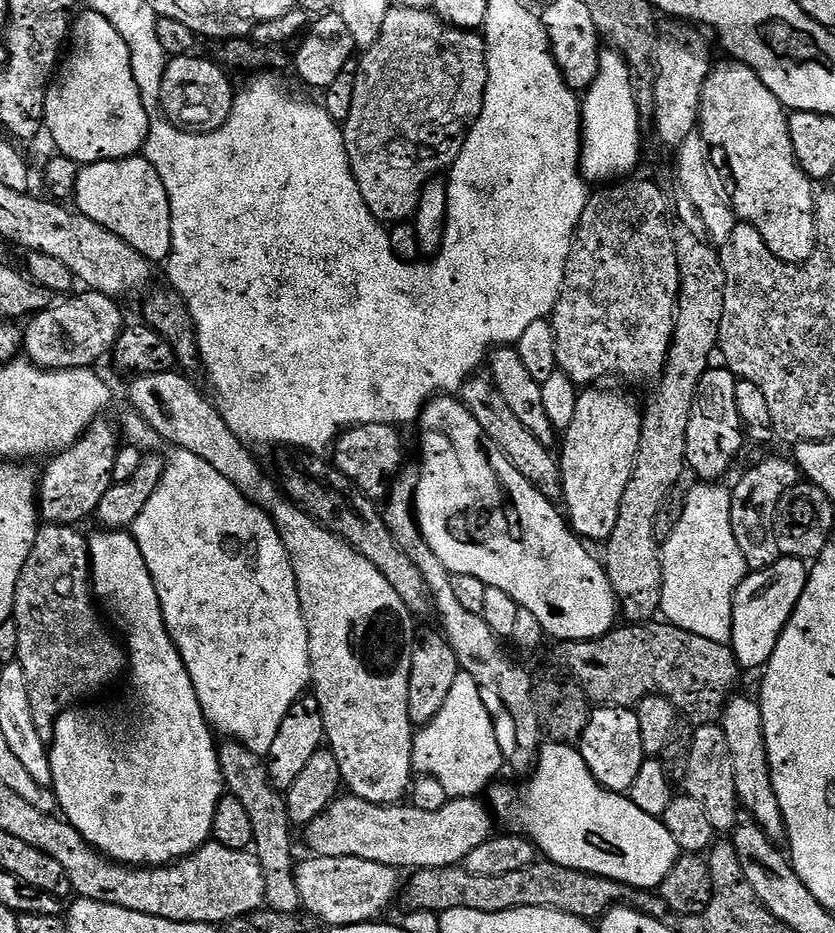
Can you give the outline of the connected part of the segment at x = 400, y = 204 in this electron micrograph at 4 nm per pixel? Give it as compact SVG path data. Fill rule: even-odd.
M393 7L386 14L386 22L382 22L382 34L378 34L378 42L374 42L374 46L363 49L361 56L364 57L358 60L354 102L350 106L350 114L342 121L344 145L350 162L350 170L358 182L358 190L362 190L362 198L366 202L366 206L377 220L385 225L395 226L401 222L411 221L415 217L416 207L420 201L420 191L430 181L437 179L441 174L447 173L451 169L452 163L456 161L466 142L472 124L482 114L484 95L488 85L488 53L484 47L483 35L472 30L453 28L452 25L444 23L435 11Z

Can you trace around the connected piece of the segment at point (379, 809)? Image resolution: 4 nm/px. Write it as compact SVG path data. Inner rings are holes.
M344 794L333 800L327 812L314 823L307 825L308 844L317 856L357 856L366 858L366 862L382 862L397 870L455 868L463 865L470 850L478 850L478 846L493 835L493 817L480 802L476 798L452 798L440 810L426 813L413 806L371 804L357 796Z

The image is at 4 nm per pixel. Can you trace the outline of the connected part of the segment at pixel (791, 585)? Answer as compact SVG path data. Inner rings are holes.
M781 556L769 568L757 572L749 571L738 586L733 599L733 626L730 647L736 653L741 669L763 669L778 646L778 638L788 625L798 602L808 585L810 568L803 560Z

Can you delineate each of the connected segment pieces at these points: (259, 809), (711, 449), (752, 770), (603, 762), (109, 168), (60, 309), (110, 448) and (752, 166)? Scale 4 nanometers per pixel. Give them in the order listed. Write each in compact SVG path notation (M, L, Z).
M235 742L221 743L217 752L223 785L229 795L242 803L253 825L253 849L266 882L265 907L271 912L295 915L301 907L295 876L296 857L292 854L294 826L289 818L287 799L269 782L267 763L259 753L241 748Z
M727 366L709 367L708 373L698 382L698 394L690 410L690 426L686 426L686 464L697 472L704 482L720 482L732 468L746 437L738 418L738 405L734 402L737 377Z
M733 695L724 706L724 714L718 721L720 729L724 731L724 741L728 747L728 752L732 756L734 766L734 786L736 787L736 798L741 809L748 811L747 815L755 824L762 829L769 838L780 842L785 839L784 815L778 806L778 794L774 794L772 785L772 771L768 765L768 755L766 754L766 738L764 737L764 727L762 726L762 710L755 699L748 696Z
M597 707L589 715L578 750L598 783L612 792L627 793L646 759L642 750L642 730L635 711L630 708Z
M143 155L83 165L78 174L74 204L80 215L98 222L98 226L125 240L149 262L167 261L172 249L170 202L162 178L158 178L154 166L150 166Z
M84 290L81 293L81 296L61 299L64 300L61 304L60 301L53 303L51 308L35 313L27 321L23 351L36 367L50 372L92 368L115 349L116 340L126 327L124 316L116 305L119 303L101 292Z
M104 419L93 420L78 442L74 442L74 446L47 461L44 476L42 472L38 480L38 516L44 524L83 525L83 520L95 513L106 490L110 490L114 458L118 458L122 441L118 428L116 433L115 426Z
M739 62L728 63L732 64L717 63L706 78L706 86L702 86L699 135L703 136L709 149L716 151L717 148L724 155L732 171L736 189L730 195L730 203L737 217L762 234L766 246L779 260L788 264L804 264L814 254L816 245L817 193L812 192L813 181L809 180L796 161L788 129L789 113L753 68Z

